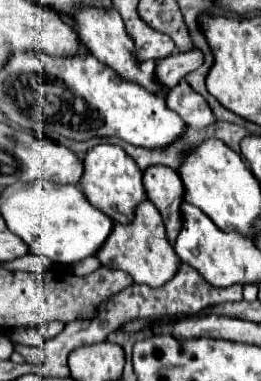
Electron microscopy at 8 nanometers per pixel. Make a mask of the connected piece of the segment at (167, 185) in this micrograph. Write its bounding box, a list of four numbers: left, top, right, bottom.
[143,165,185,243]

